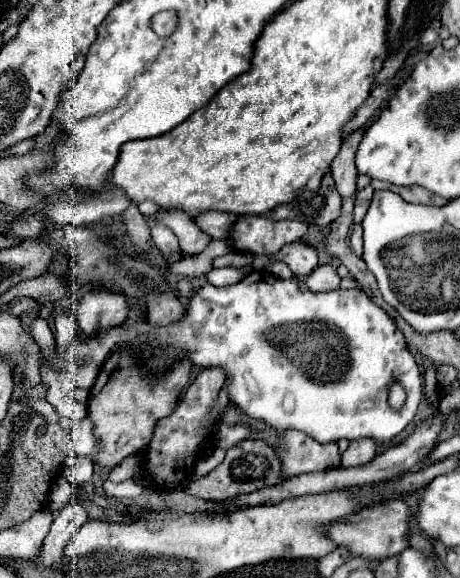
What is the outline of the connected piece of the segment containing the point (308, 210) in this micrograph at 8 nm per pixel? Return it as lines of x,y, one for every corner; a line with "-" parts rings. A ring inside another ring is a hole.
330,172
322,178
322,184
316,192
302,192
292,202
276,206
268,216
272,220
300,220
306,224
328,226
340,214
342,200
334,188

